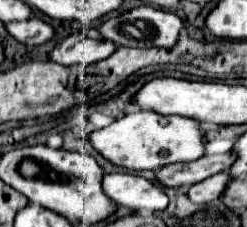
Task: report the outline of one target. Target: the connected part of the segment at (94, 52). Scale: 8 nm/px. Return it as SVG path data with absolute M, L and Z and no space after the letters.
M83 29L81 33L71 33L63 37L51 51L49 59L61 65L91 65L93 61L101 61L113 53L117 45L113 41L103 39L97 29Z

